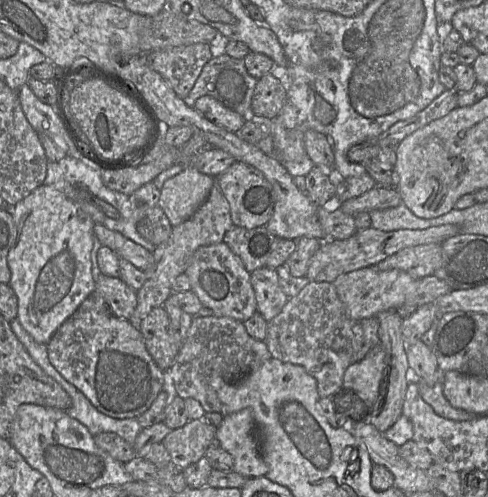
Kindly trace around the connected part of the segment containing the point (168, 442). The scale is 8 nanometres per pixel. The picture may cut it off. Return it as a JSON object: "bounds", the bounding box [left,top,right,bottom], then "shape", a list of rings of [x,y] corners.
{"bounds":[162,418,217,469],"shape":[[[205,418],[190,420],[184,426],[172,430],[162,441],[171,461],[185,469],[205,456],[216,436],[217,427],[205,422]]]}

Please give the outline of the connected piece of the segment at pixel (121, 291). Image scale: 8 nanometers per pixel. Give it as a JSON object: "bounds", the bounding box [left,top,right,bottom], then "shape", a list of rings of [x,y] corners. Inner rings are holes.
{"bounds":[95,274,137,319],"shape":[[[100,274],[95,284],[115,316],[130,319],[137,306],[137,291],[128,286],[120,277]]]}

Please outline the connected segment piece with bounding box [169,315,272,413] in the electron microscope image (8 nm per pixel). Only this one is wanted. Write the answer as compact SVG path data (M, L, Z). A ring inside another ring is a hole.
M193 316L177 358L169 369L177 395L194 398L206 413L221 412L218 391L227 383L240 380L272 355L262 340L249 335L243 322L230 317Z

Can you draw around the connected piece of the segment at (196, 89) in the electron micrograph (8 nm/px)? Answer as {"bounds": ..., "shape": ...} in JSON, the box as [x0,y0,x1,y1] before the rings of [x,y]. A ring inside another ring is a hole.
{"bounds":[184,52,257,118],"shape":[[[224,52],[221,55],[212,57],[204,65],[193,88],[184,101],[188,106],[194,107],[197,99],[201,96],[212,96],[225,107],[237,112],[244,118],[248,118],[250,115],[253,115],[251,102],[257,80],[248,73],[243,59],[235,59]]]}

